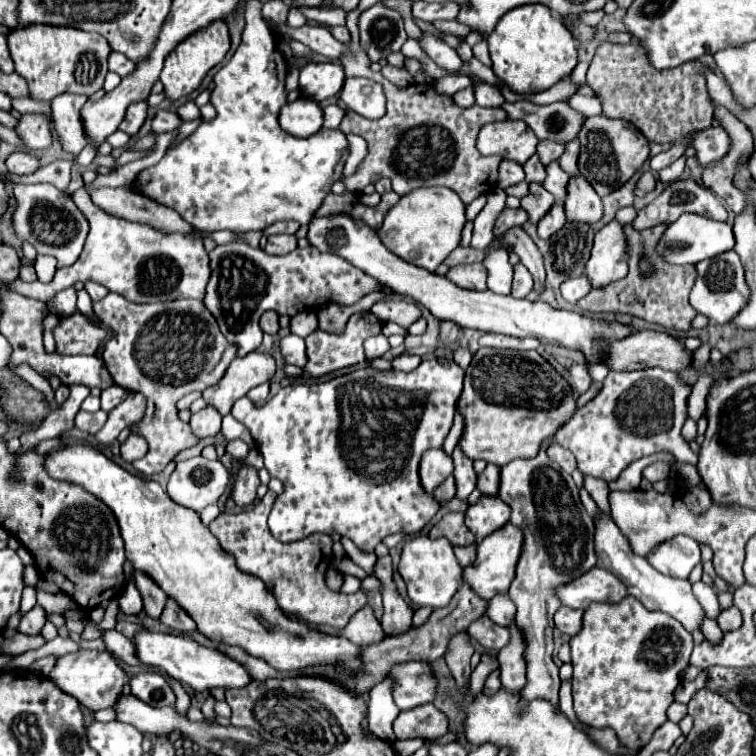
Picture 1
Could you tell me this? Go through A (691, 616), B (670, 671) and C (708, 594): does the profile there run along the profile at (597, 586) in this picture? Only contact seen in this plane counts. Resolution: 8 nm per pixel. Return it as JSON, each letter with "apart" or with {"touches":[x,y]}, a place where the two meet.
{"A":{"touches":[613,575]},"B":{"touches":[605,601]},"C":"apart"}

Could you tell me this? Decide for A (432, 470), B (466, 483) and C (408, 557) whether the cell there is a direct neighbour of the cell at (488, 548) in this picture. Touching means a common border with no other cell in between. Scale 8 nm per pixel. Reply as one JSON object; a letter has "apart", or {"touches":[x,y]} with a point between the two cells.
{"A":"apart","B":"apart","C":{"touches":[461,576]}}

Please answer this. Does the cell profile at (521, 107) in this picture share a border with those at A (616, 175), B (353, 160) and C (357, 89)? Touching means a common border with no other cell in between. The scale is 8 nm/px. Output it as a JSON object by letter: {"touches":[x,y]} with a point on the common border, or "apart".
{"A":{"touches":[580,129]},"B":"apart","C":"apart"}

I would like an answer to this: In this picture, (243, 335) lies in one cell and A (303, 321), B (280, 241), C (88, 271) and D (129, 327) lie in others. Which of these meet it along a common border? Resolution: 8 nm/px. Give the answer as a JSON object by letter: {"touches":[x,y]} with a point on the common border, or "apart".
{"A":{"touches":[302,311]},"B":{"touches":[278,254]},"C":{"touches":[209,276]},"D":{"touches":[219,328]}}

